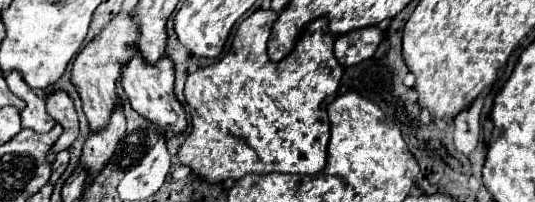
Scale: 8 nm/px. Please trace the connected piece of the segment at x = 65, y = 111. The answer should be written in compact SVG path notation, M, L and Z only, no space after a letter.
M54 91L52 95L46 97L46 111L56 123L64 127L64 133L58 137L52 151L58 153L58 151L68 149L78 137L78 117L76 117L72 99L64 91Z

